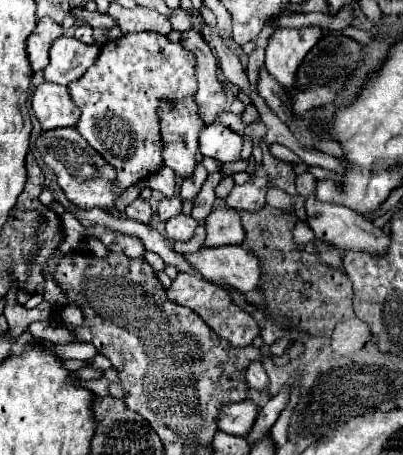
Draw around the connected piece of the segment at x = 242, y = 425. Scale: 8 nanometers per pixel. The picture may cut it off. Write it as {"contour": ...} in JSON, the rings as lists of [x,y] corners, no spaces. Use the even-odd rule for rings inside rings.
{"contour":[[[240,401],[234,405],[226,405],[222,407],[220,419],[218,419],[218,429],[230,435],[240,435],[240,437],[248,437],[250,429],[254,427],[254,421],[258,417],[260,407],[252,401]]]}

